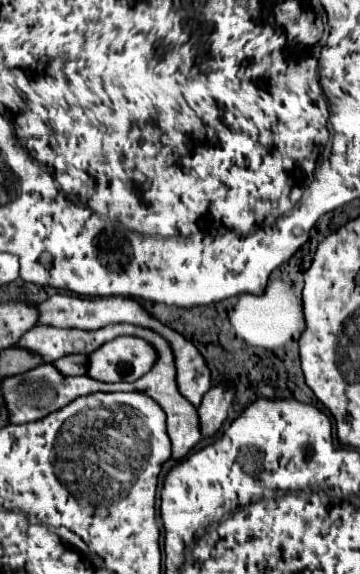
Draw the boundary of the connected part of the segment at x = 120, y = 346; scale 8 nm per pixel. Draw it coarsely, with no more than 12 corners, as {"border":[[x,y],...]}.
{"border":[[116,337],[88,355],[96,381],[136,381],[156,351],[138,337]]}

